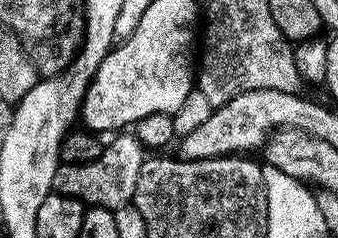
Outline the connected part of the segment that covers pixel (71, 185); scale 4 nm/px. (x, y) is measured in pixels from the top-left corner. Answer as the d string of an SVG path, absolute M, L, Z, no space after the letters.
M123 131L112 136L104 144L101 155L89 163L80 165L60 164L55 173L54 192L72 197L83 202L84 206L96 209L116 210L122 205L132 204L137 191L137 175L141 175L141 163L145 160L145 147L138 139L138 136Z

